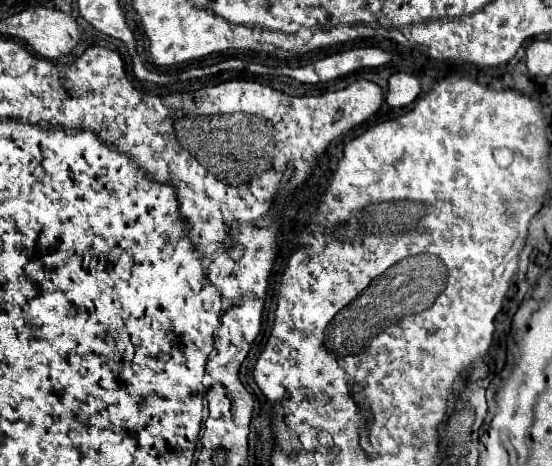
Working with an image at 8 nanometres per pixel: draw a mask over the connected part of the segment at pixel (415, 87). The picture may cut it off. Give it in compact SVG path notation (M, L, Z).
M397 72L389 78L389 92L387 92L387 104L393 108L409 106L421 92L419 80L411 74Z

